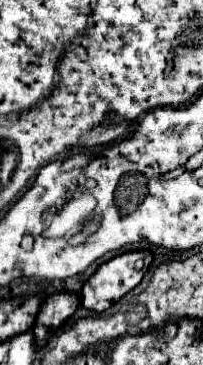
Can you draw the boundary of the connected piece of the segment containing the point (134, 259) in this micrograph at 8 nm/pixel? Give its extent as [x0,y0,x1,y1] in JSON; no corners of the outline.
[81,252,151,312]

